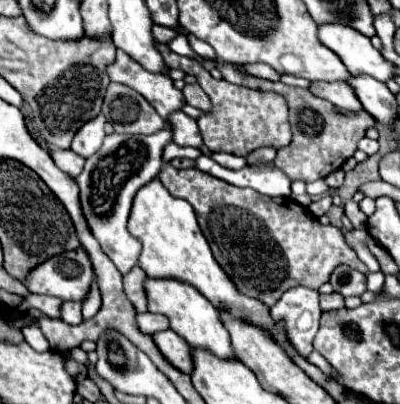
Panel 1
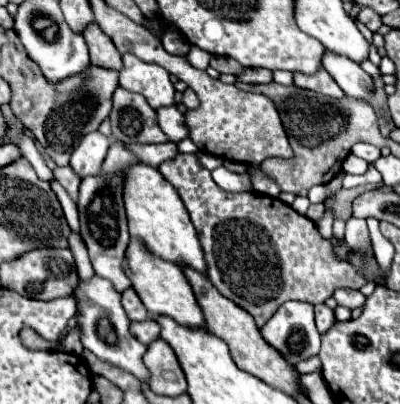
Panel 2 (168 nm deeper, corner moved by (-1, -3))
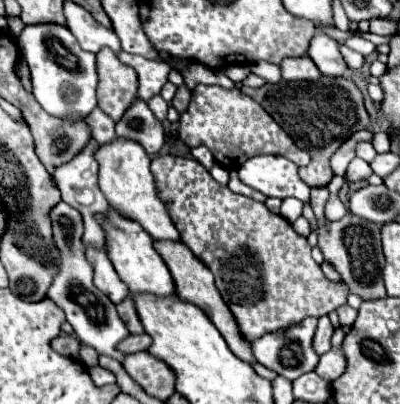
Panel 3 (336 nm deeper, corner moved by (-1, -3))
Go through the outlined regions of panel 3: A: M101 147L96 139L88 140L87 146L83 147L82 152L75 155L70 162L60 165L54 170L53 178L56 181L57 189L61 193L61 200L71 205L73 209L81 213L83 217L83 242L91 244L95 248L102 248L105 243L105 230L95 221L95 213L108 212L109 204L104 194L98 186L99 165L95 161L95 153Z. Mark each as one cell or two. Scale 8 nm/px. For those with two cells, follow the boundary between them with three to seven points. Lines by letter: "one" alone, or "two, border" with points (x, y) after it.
A: one

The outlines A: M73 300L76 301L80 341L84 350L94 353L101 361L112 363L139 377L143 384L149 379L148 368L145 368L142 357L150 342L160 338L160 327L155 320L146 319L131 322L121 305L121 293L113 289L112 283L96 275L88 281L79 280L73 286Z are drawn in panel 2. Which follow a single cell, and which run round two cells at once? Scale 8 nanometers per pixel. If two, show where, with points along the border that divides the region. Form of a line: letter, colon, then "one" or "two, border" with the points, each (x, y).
A: two, border (131, 322), (130, 333), (146, 346)

